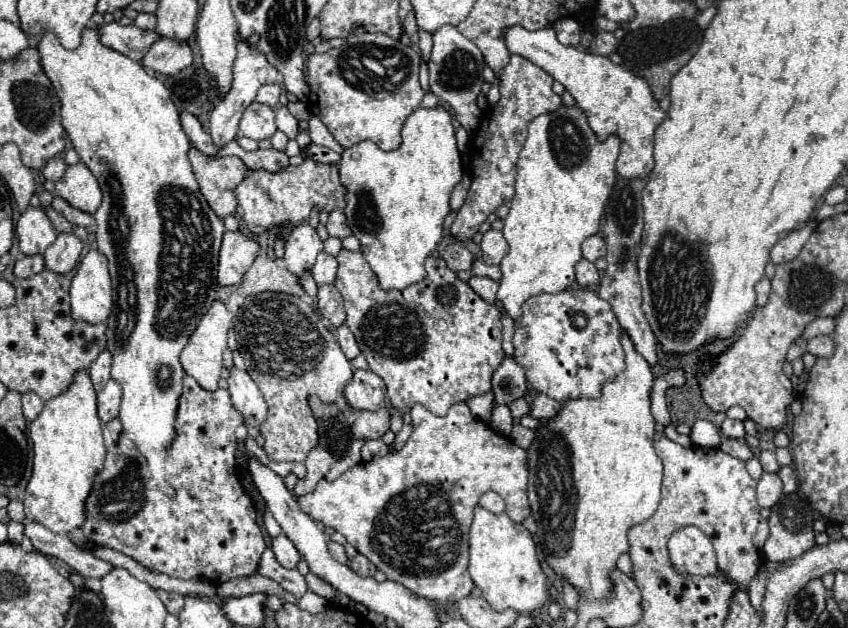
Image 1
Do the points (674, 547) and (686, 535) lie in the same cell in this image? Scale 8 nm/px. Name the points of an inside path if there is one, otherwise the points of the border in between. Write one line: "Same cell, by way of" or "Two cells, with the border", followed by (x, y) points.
Same cell, by way of (680, 542)

